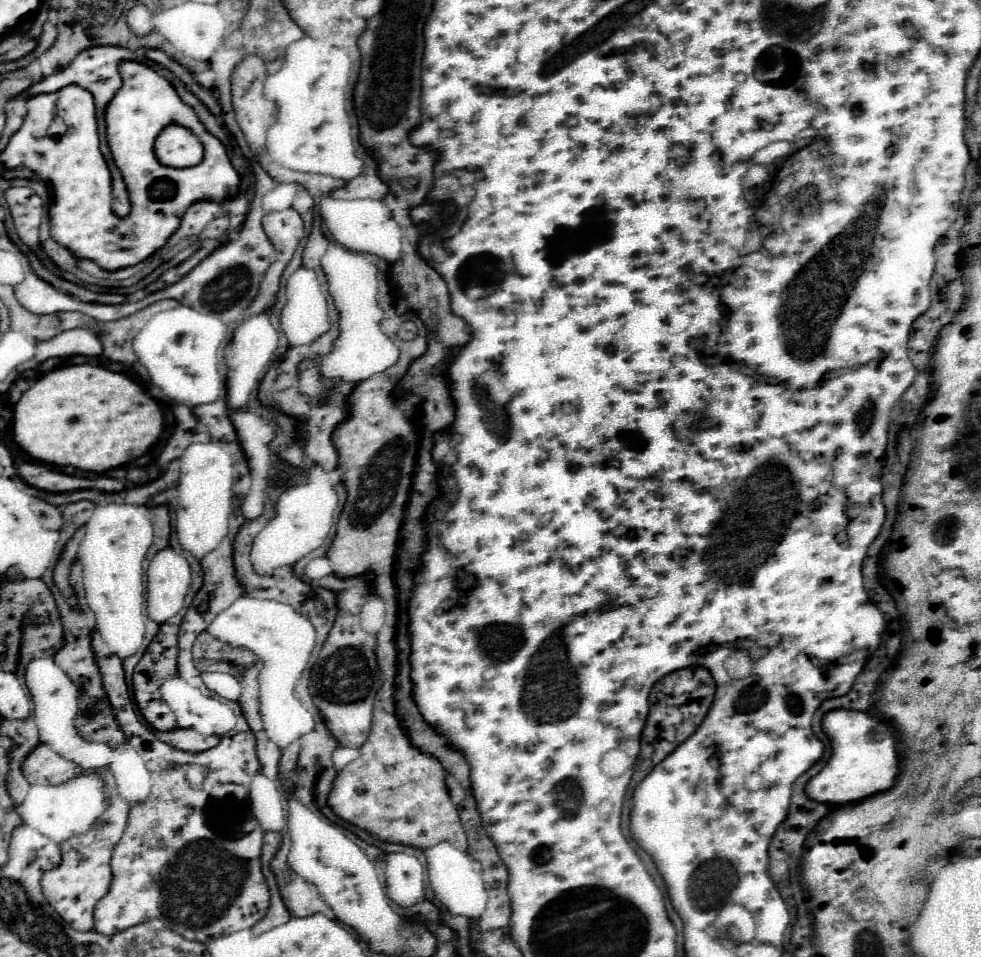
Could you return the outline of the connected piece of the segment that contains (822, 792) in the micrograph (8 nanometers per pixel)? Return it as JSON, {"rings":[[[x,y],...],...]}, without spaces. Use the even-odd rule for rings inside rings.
{"rings":[[[831,710],[823,716],[823,730],[831,738],[831,758],[805,786],[805,794],[811,800],[825,804],[849,804],[885,792],[893,786],[899,764],[893,734],[883,722],[857,710]]]}

